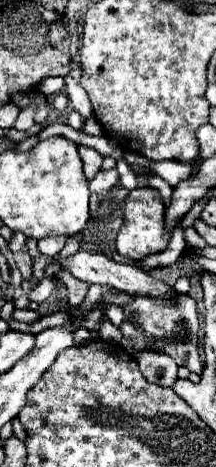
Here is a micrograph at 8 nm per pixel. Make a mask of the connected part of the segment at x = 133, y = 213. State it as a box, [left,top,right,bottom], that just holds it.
[116,187,172,261]

